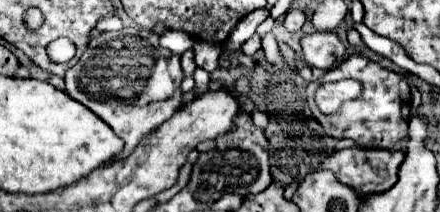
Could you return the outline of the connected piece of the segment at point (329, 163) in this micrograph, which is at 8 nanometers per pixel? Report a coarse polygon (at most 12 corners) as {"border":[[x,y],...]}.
{"border":[[353,146],[321,168],[359,196],[397,182],[401,150]]}

